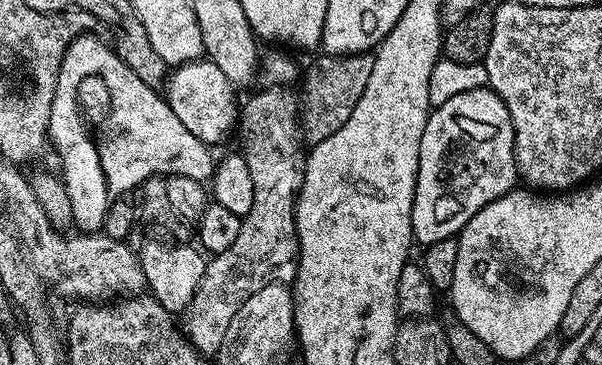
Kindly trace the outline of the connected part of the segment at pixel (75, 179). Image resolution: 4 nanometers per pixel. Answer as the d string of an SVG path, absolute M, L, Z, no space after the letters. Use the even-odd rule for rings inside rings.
M94 33L81 34L69 44L61 60L61 72L57 76L57 88L47 129L49 141L55 145L57 158L63 161L61 177L73 204L74 225L83 232L95 232L102 227L105 210L102 205L99 207L99 198L106 199L108 195L111 198L122 198L124 194L142 187L145 175L180 174L206 183L217 165L217 158L211 155L212 147L193 136L181 124L166 97L156 87L140 80L137 72L133 72L133 68L129 68L129 64L125 64L125 60L121 60L121 56L104 39L103 43L95 37ZM83 174L88 174L91 178L103 178L104 187L95 182L87 182L83 186Z

